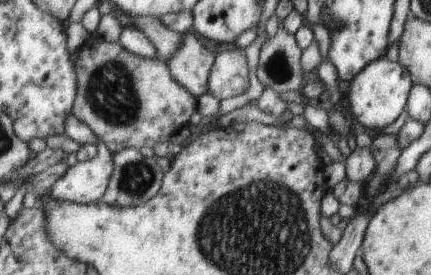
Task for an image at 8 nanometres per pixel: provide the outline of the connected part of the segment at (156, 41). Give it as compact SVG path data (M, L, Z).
M129 16L133 27L147 36L147 39L155 46L161 59L167 61L178 47L182 44L185 34L170 30L160 21L160 18L153 16Z

